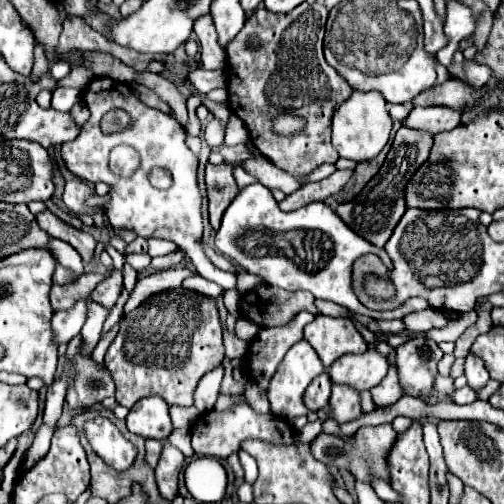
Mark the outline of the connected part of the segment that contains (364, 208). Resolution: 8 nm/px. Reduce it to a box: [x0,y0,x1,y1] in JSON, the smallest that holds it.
[336,126,432,246]

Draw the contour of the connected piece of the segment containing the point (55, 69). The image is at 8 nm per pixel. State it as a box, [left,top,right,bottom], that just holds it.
[49,60,71,81]

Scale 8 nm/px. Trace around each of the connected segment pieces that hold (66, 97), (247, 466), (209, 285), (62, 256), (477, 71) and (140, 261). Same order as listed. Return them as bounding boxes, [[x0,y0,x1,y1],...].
[[52,88,82,112],[238,450,258,482],[182,273,224,298],[50,238,84,280],[464,60,492,88],[126,254,150,272]]

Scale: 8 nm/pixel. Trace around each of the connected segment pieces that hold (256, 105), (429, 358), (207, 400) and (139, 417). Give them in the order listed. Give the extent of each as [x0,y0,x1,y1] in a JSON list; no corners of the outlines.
[[226,2,352,178],[396,336,444,400],[194,366,224,414],[126,396,172,440]]

